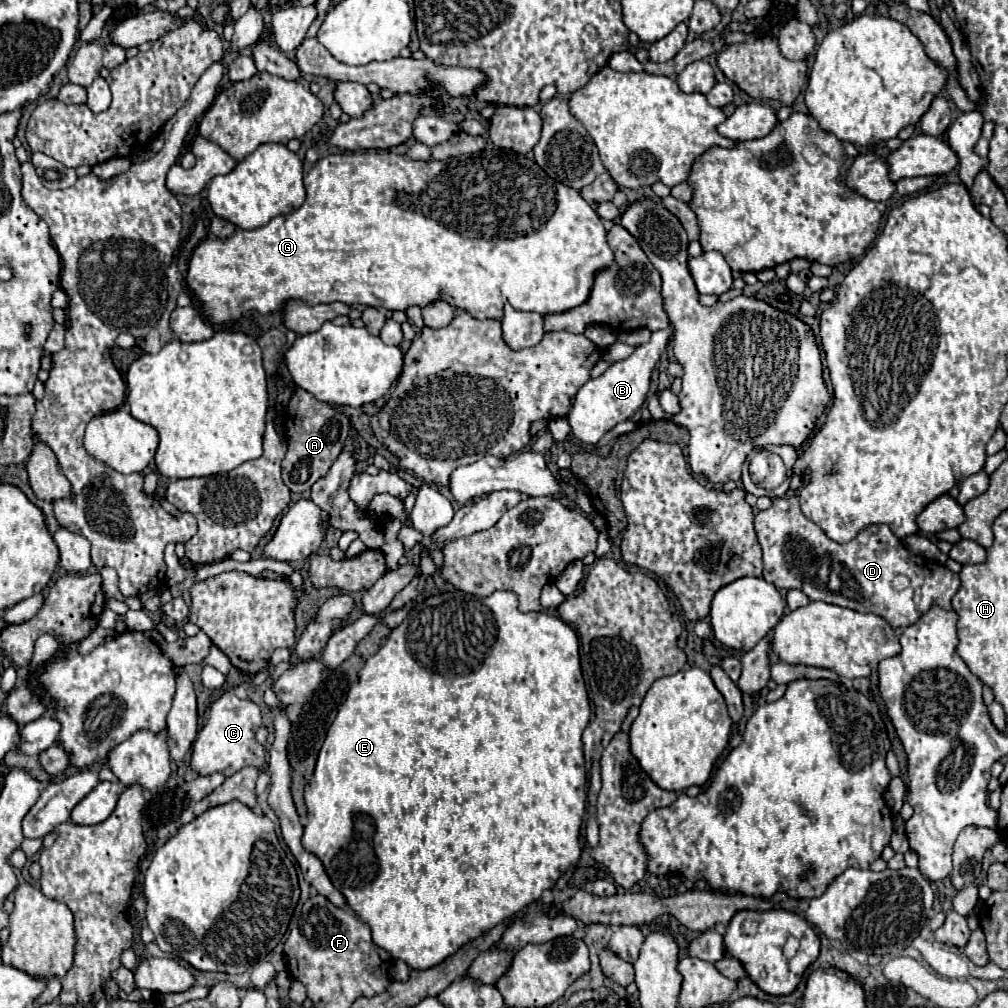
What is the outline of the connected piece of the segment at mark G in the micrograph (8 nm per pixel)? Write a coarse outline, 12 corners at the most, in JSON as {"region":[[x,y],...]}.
{"region":[[330,154],[204,240],[212,324],[290,298],[582,306],[614,262],[532,156]]}

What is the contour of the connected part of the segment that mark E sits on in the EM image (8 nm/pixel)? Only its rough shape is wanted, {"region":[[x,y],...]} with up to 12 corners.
{"region":[[416,602],[302,844],[414,970],[580,858],[576,632]]}

